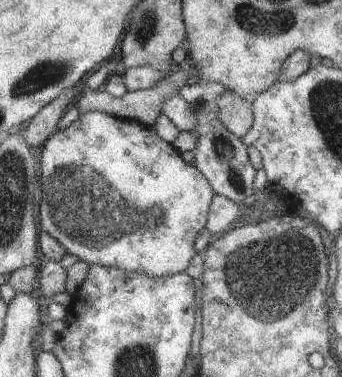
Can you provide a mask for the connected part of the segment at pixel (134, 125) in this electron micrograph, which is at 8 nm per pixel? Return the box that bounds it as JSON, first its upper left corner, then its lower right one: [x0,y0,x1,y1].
[38,111,215,278]

